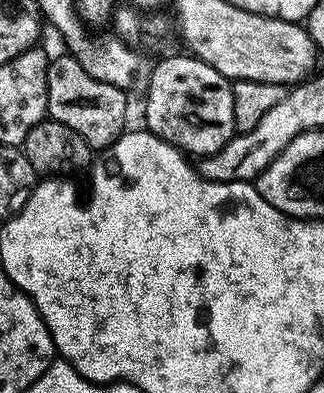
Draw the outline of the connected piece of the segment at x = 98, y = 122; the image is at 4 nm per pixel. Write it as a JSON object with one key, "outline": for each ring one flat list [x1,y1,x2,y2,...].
{"outline":[[53,57,48,64,46,72,47,117,53,122,66,124,66,128,74,128,74,132,78,132,78,136,82,136,82,140,86,140,88,146,107,148,125,133,124,121,128,118,129,95,114,84,103,83,102,80,90,76,74,57,65,57]]}

